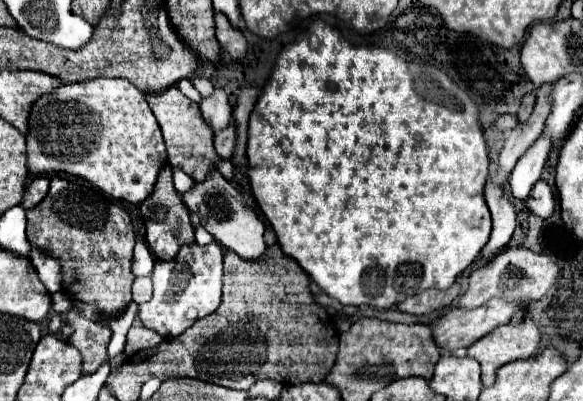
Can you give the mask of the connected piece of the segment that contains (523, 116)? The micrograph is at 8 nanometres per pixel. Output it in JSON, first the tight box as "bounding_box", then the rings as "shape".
{"bounding_box":[518,91,536,123],"shape":[[[536,91],[526,93],[524,99],[522,99],[522,105],[520,105],[520,111],[518,111],[520,123],[524,123],[524,121],[530,117],[530,113],[532,113],[532,109],[534,109],[534,103],[536,103]]]}

